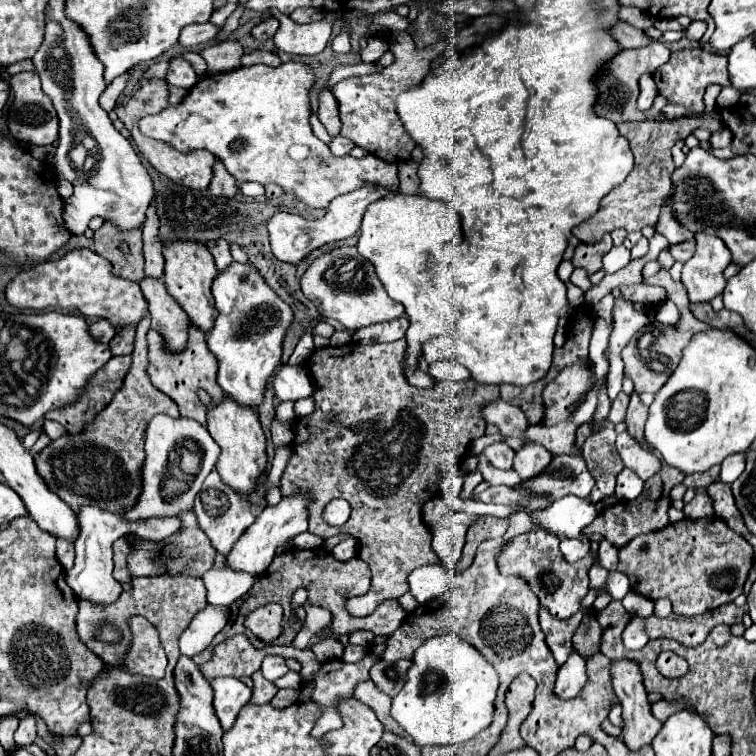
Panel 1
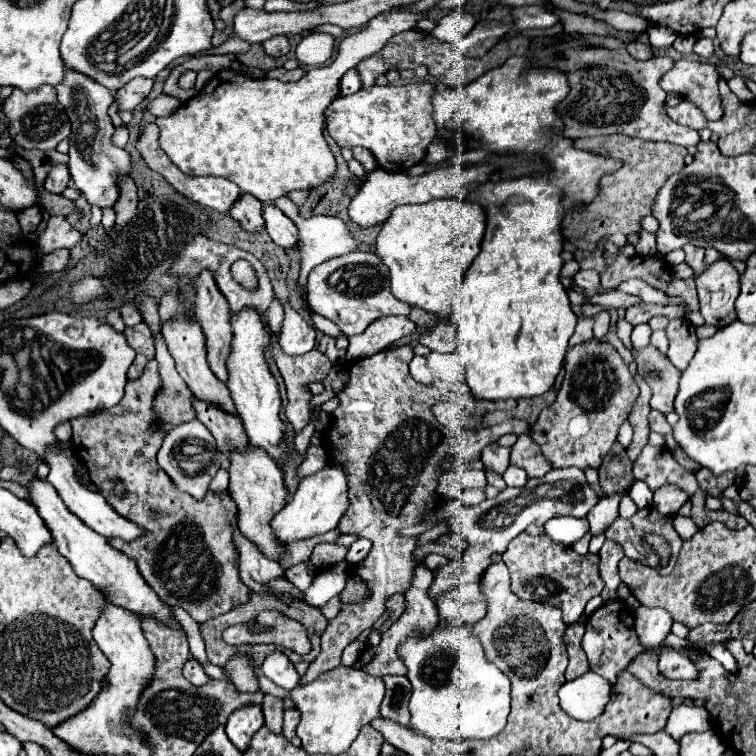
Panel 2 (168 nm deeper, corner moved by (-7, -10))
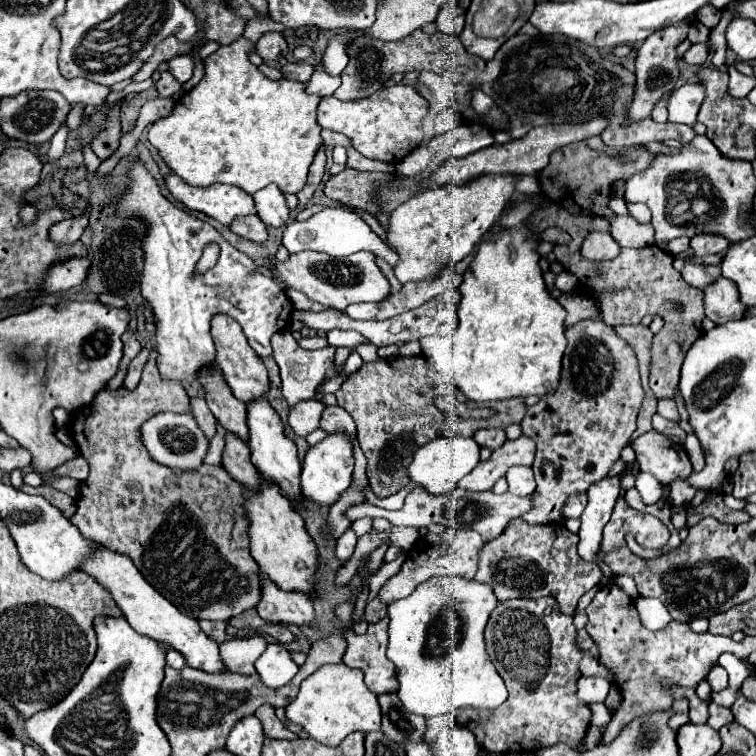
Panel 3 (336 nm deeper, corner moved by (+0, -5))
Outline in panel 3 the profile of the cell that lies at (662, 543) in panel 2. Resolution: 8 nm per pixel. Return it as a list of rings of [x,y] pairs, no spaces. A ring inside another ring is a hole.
[[[620,497],[610,521],[604,527],[600,551],[596,553],[598,565],[604,563],[604,557],[608,553],[624,547],[626,533],[633,533],[636,541],[647,549],[662,549],[664,543],[670,539],[670,531],[664,527],[664,523],[660,523],[660,519],[640,511],[632,511]]]

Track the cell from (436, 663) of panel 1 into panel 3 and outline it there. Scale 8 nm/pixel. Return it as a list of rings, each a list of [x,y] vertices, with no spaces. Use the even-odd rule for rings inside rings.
[[[438,577],[420,583],[408,597],[398,599],[388,605],[390,617],[390,643],[388,643],[388,659],[396,665],[396,675],[400,681],[398,697],[402,705],[416,715],[434,717],[448,715],[456,709],[496,709],[506,701],[506,687],[496,667],[486,655],[484,649],[484,627],[488,615],[496,607],[498,599],[492,587],[466,581],[460,577]]]

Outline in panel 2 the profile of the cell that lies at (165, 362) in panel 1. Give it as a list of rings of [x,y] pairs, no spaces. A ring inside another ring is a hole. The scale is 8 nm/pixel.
[[[195,400],[193,406],[197,410],[197,418],[207,426],[207,430],[217,440],[219,452],[229,454],[231,450],[245,450],[249,446],[249,438],[237,416],[229,416],[213,404],[201,400]]]

